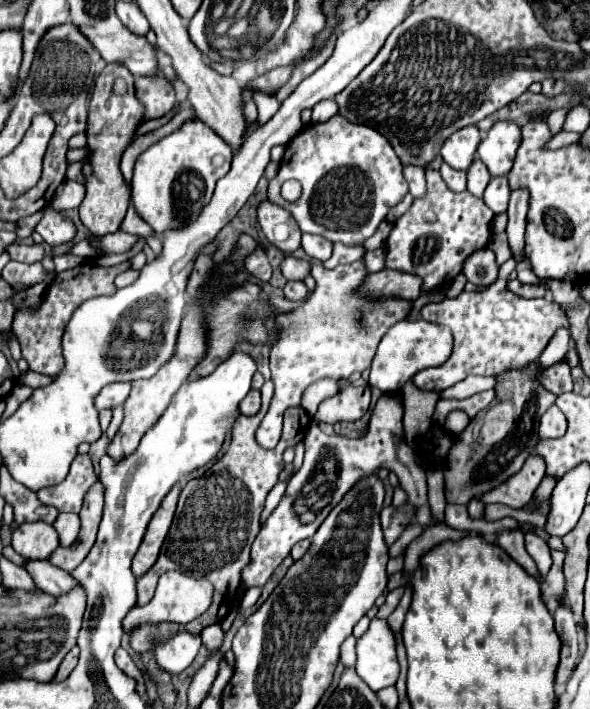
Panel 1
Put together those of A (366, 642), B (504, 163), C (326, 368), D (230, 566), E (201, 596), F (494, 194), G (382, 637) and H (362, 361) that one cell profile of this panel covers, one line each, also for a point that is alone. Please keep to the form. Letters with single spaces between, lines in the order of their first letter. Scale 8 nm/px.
A G
B
C H
D
E
F

